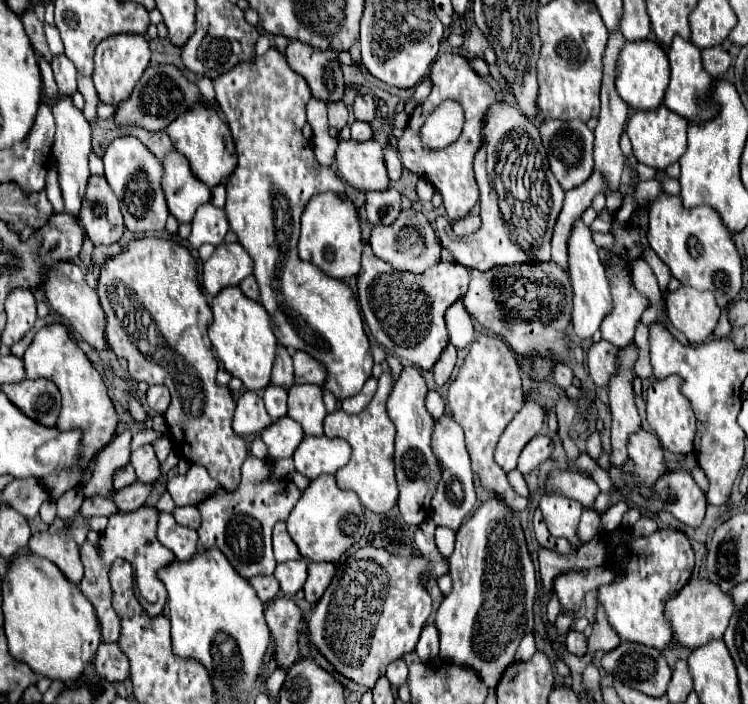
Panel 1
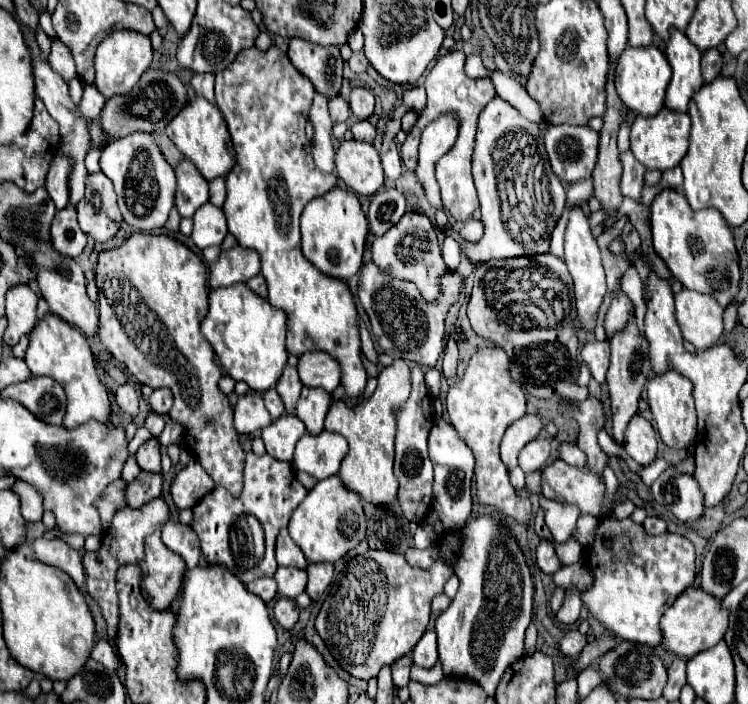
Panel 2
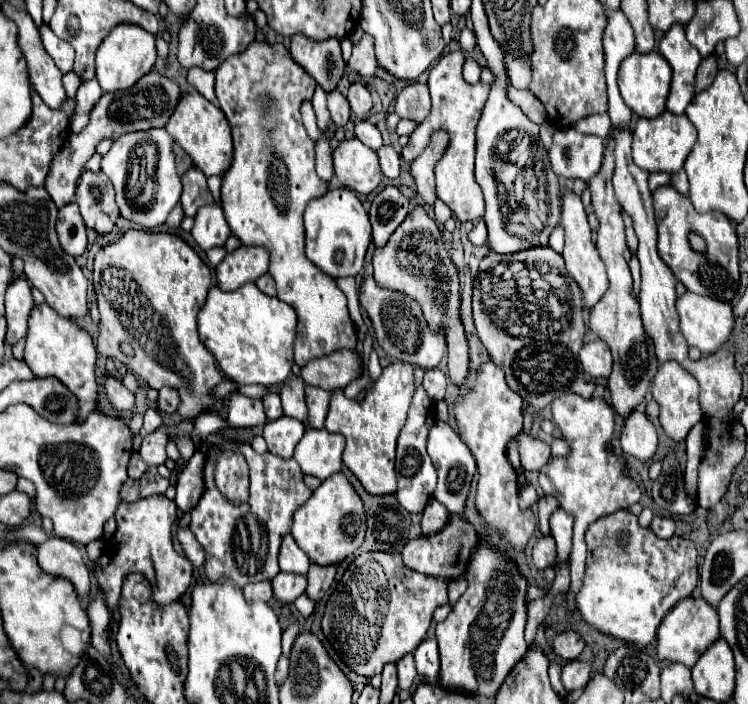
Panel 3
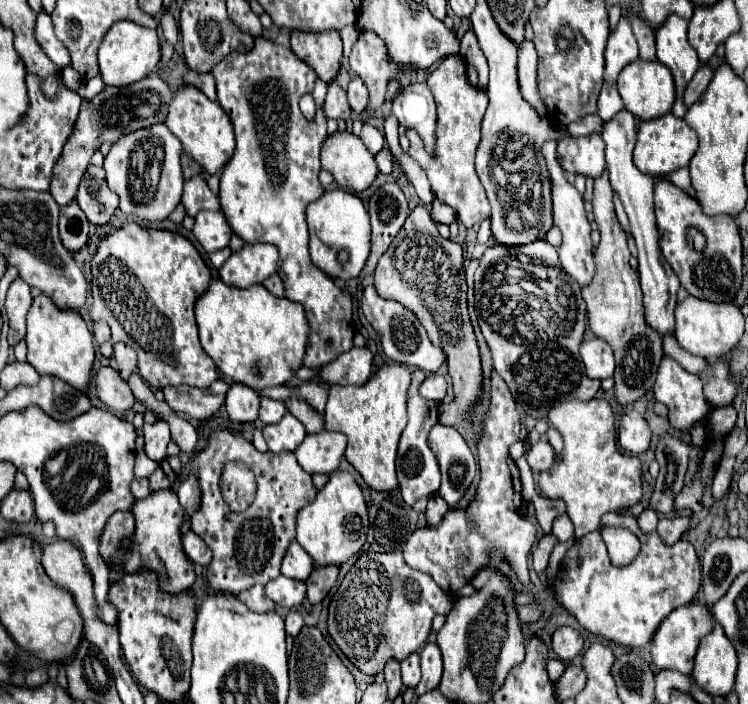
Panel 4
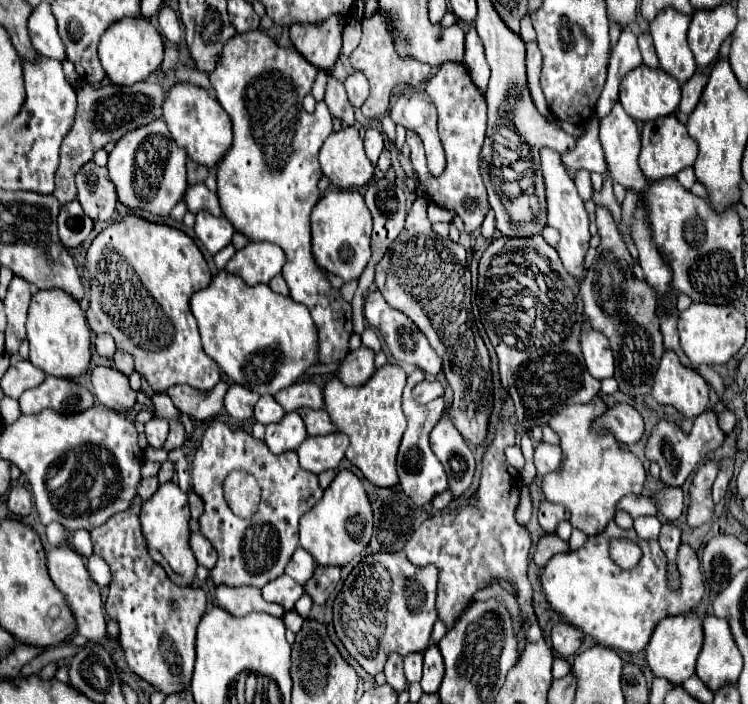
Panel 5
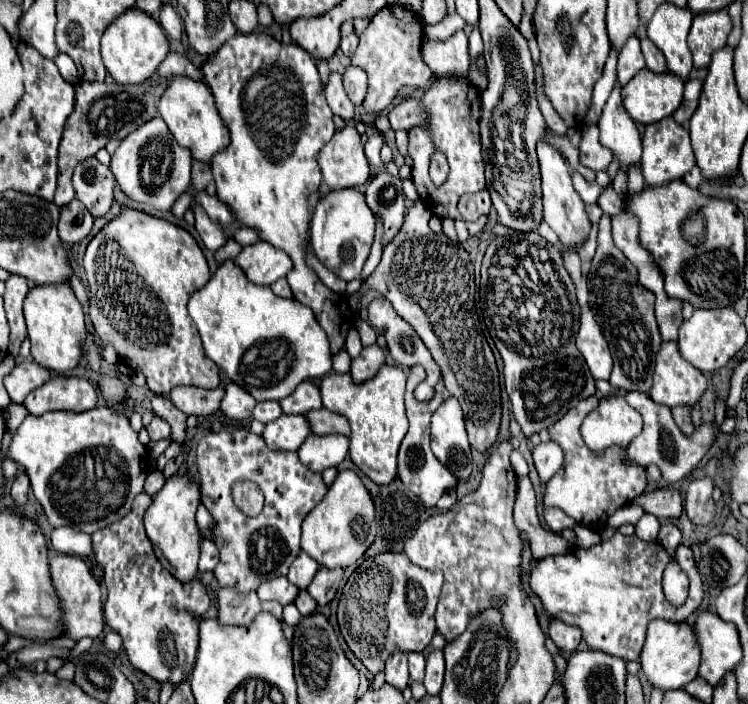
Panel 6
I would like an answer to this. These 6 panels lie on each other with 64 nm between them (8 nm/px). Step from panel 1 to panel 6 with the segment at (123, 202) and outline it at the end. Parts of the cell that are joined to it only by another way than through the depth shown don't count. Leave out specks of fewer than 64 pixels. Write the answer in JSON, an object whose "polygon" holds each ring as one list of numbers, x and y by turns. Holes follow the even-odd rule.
{"polygon":[[156,116,148,124,142,124,134,132,130,132,110,160,110,170,120,186,120,190,140,202,150,204,160,212,166,212,174,206,176,198,188,190,190,186,190,168,192,168,192,154,178,146,174,136,170,134,166,122]]}

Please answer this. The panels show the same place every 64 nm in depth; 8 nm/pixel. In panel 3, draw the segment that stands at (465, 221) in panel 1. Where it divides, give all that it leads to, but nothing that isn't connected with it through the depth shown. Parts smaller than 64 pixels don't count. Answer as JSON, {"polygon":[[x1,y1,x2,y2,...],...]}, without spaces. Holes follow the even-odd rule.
{"polygon":[[480,220,480,222,474,224,474,228,468,234,468,240,472,244,476,244,476,246,482,246,484,244,484,240,486,240,486,224,484,224,484,220]]}

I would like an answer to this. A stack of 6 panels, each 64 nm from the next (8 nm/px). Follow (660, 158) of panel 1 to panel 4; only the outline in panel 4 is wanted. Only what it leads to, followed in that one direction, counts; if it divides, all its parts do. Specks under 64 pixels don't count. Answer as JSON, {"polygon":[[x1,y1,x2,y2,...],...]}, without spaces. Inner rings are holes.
{"polygon":[[664,114,660,118,642,122,636,138,638,140,634,146,634,164,638,166,638,170,654,178,660,174,668,174,678,168,684,168,688,160,696,154,696,148,698,148,696,132,686,124,684,118,676,118,674,114]]}

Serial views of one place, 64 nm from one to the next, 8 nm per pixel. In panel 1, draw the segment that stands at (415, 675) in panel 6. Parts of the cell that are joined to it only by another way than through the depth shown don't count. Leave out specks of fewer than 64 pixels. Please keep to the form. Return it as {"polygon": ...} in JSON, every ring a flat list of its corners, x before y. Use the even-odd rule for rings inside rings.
{"polygon":[[396,660,388,666,386,670,386,678,390,680,392,686,400,688,402,684,406,684,406,678,408,678,408,666,404,664,404,660]]}

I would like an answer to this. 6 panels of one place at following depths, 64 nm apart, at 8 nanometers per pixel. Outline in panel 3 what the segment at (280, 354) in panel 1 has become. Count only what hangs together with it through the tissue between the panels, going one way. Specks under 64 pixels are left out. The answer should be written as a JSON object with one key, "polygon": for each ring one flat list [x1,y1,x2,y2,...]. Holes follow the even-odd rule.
{"polygon":[[290,376,284,386,280,388,280,398,282,398,282,408,286,416,304,420,304,382,298,376]]}

